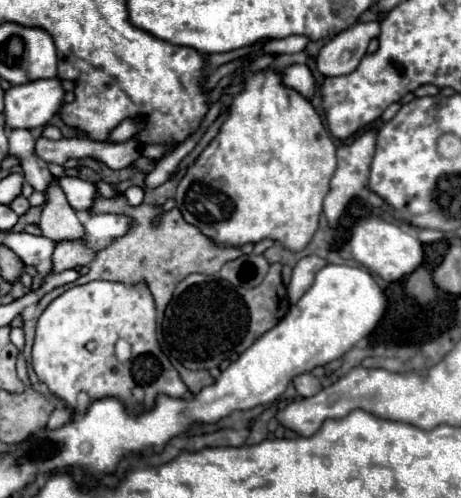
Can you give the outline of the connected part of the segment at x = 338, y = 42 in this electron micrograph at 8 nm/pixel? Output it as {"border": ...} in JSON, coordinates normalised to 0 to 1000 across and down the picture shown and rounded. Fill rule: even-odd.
{"border":[[[820,42],[772,46],[759,58],[733,66],[716,78],[685,114],[685,139],[703,155],[733,155],[764,147],[781,118],[794,110],[803,78],[820,74],[824,50]]]}

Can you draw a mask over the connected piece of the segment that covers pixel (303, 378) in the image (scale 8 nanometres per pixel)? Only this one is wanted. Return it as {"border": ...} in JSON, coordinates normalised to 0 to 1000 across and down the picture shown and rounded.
{"border":[[[655,749],[655,753],[642,753],[633,769],[638,769],[642,785],[646,785],[655,797],[685,793],[685,789],[698,781],[694,761],[690,761],[690,757],[681,757],[677,749]]]}

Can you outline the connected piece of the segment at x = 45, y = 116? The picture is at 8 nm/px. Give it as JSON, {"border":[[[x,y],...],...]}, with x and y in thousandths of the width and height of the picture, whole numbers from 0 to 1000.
{"border":[[[126,155],[22,175],[9,191],[13,251],[22,259],[91,255],[130,223],[134,203],[139,175]]]}

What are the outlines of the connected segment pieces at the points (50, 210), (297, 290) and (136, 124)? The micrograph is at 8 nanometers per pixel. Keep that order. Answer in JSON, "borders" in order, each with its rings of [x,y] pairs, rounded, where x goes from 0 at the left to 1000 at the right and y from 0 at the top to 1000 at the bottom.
{"borders":[[[[121,355],[108,363],[108,376],[100,380],[95,392],[100,392],[100,408],[91,420],[91,440],[87,440],[91,472],[117,484],[178,476],[182,456],[169,444],[165,424],[143,404],[143,392]]],[[[681,512],[659,516],[642,528],[642,536],[633,544],[633,564],[625,572],[625,600],[629,600],[633,612],[664,588],[664,580],[681,564],[685,544],[694,544],[698,536],[703,536],[703,520],[681,516]]],[[[269,239],[243,267],[239,267],[239,283],[247,287],[265,287],[265,283],[278,283],[282,275],[291,275],[299,263],[308,263],[308,243],[299,239]]]]}

